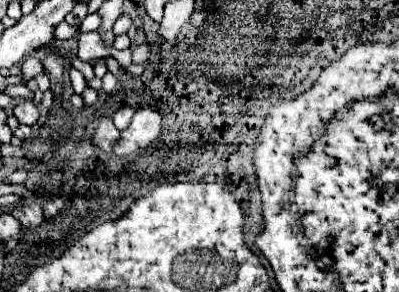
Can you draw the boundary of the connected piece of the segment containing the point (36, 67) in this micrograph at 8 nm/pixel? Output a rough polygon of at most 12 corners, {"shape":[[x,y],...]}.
{"shape":[[29,56],[23,64],[23,82],[43,70],[41,62]]}

